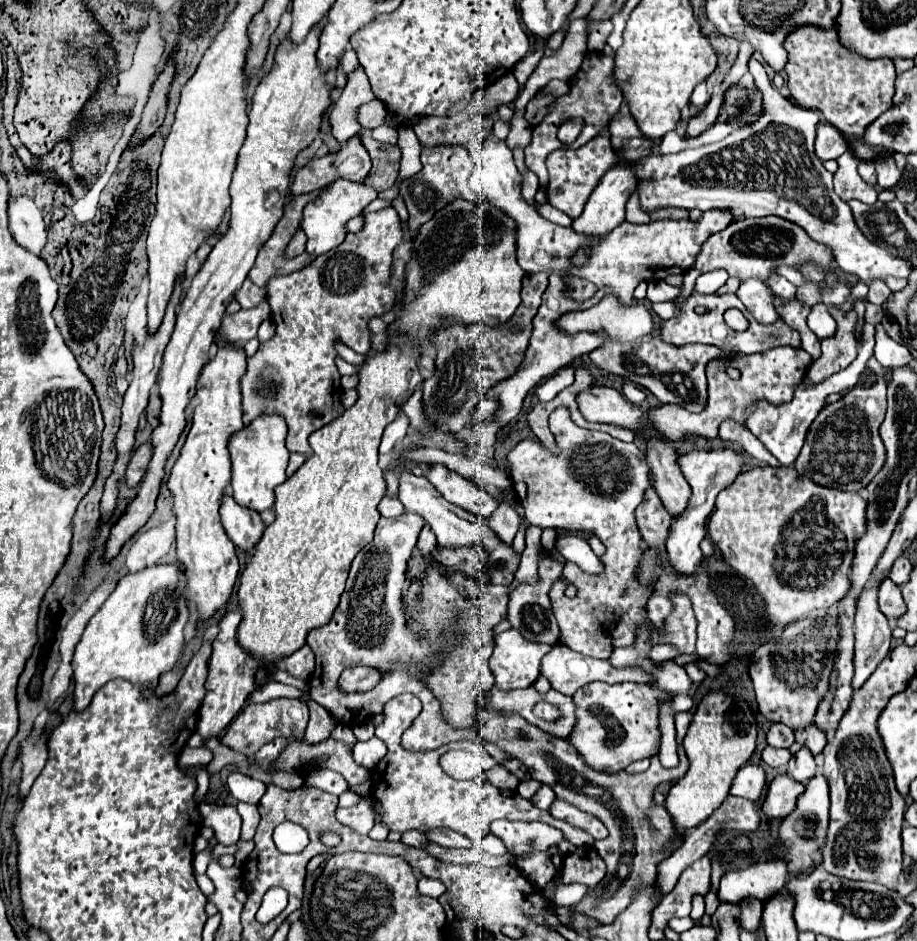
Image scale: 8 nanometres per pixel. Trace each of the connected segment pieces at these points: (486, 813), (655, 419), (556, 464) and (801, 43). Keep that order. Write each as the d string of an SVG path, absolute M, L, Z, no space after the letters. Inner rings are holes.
M401 694L385 704L385 710L383 710L385 720L381 726L375 728L375 736L387 744L387 754L371 770L373 798L381 804L383 822L389 826L389 830L407 832L411 828L417 828L417 830L425 832L425 830L433 830L433 828L449 828L467 838L481 838L481 836L489 834L489 824L493 820L505 818L505 820L523 820L523 822L531 822L531 820L545 822L553 828L563 830L565 838L575 846L581 846L581 844L591 846L595 842L589 834L583 834L583 830L577 830L577 828L569 826L567 822L553 818L549 812L535 808L531 804L531 800L521 798L517 792L495 788L487 778L487 770L493 768L497 762L483 750L483 746L479 746L475 742L445 744L441 748L427 750L427 752L413 752L413 750L403 748L401 734L407 730L407 726L413 722L413 718L419 712L421 712L419 698L413 694ZM455 748L477 750L477 754L481 754L481 764L485 766L481 776L477 776L473 780L455 780L441 770L439 756L449 750L455 750Z
M779 346L779 348L771 348L765 352L757 352L757 354L749 354L749 356L739 356L733 360L727 358L713 358L707 364L707 384L709 384L709 400L707 406L703 408L703 412L699 414L689 414L685 412L681 406L677 404L659 404L647 410L649 422L651 426L661 434L663 440L667 440L669 444L681 444L687 436L703 436L703 438L717 438L719 432L719 424L723 420L735 420L741 426L745 426L745 418L755 410L755 402L757 400L767 400L773 406L785 404L793 398L797 386L803 380L803 374L807 372L807 368L813 364L813 356L809 356L803 348L793 348L793 346ZM729 366L739 368L741 372L741 380L731 380L725 370Z
M557 408L551 414L551 434L555 436L555 444L559 448L559 454L553 454L543 442L539 440L529 440L525 438L523 442L519 442L509 454L507 454L507 468L509 468L509 476L515 482L513 490L521 502L521 506L527 510L525 518L533 524L539 526L541 524L565 524L565 508L573 508L573 518L575 524L595 524L593 534L605 544L607 554L603 556L603 564L605 564L605 572L603 574L585 574L581 572L577 566L565 566L563 568L563 580L557 582L557 586L553 586L551 590L551 598L553 598L553 608L555 608L555 616L561 628L561 642L565 642L565 646L569 646L575 652L581 652L585 656L591 658L609 658L609 652L619 648L619 646L629 646L629 642L633 640L633 626L639 626L644 622L649 622L651 628L652 645L657 644L675 644L681 654L693 654L695 652L695 614L691 610L691 602L689 598L683 596L673 596L675 602L675 612L665 620L665 634L659 636L655 632L651 620L647 617L647 598L653 592L637 586L635 578L633 578L633 566L637 566L637 562L641 560L641 534L637 530L635 524L635 508L641 504L645 490L651 488L653 482L653 474L651 468L647 464L647 456L645 452L635 444L635 442L621 442L609 434L603 432L593 432L593 430L585 430L579 428L577 424L573 424L573 420L569 418L569 412L565 408ZM571 582L577 586L579 594L575 600L565 598L563 590L565 584Z
M807 26L805 30L793 30L785 40L785 50L789 52L789 62L785 66L789 76L787 84L795 104L821 110L829 124L847 134L857 158L873 160L877 152L861 142L861 134L869 122L891 108L893 84L897 78L893 62L887 58L865 60L857 58L857 54L849 54L849 50L839 44L835 28L817 30L815 26ZM845 86L849 88L847 94L843 90Z

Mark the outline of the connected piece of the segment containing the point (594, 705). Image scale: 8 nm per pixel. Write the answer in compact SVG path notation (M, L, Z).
M637 682L585 684L573 694L577 722L573 726L573 732L567 736L567 742L581 754L581 758L589 768L607 774L621 772L631 762L657 754L659 750L657 714L659 702L663 698L667 698L665 692L653 690L647 684Z

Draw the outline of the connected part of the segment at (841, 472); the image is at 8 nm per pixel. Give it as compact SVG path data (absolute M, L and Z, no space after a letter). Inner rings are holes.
M885 380L867 388L855 386L847 390L837 402L827 404L825 410L817 414L817 420L813 420L805 446L793 464L797 474L811 478L825 488L839 488L849 492L865 488L883 468L887 458L883 440L879 436L879 426L887 410L885 390Z

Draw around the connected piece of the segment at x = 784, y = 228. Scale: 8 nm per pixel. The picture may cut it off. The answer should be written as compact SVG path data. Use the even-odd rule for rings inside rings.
M763 216L763 218L737 220L737 222L729 224L725 230L709 236L701 246L693 268L699 272L723 268L729 272L729 276L735 276L739 282L757 278L757 280L765 282L765 286L769 286L769 278L775 274L773 272L775 266L785 264L791 268L801 268L805 264L815 264L819 268L827 268L833 264L833 260L835 260L833 250L829 246L809 238L809 234L801 226L797 226L785 218Z

